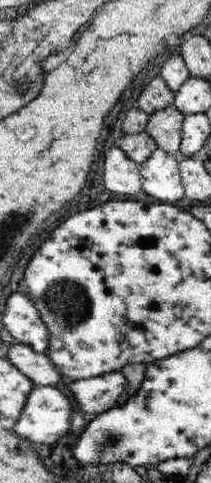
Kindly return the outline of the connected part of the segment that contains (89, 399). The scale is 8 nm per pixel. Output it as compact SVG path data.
M120 370L87 380L70 381L69 389L81 411L97 414L107 411L109 405L117 401L119 395L126 391L127 383Z

